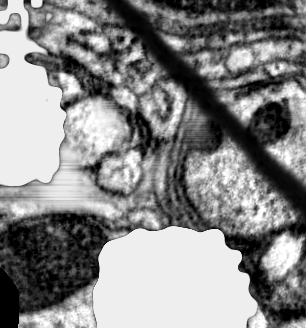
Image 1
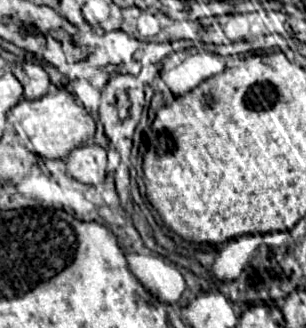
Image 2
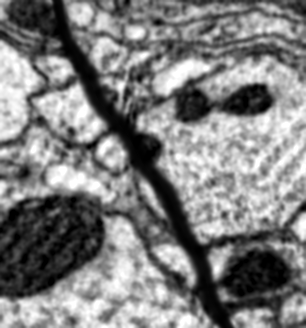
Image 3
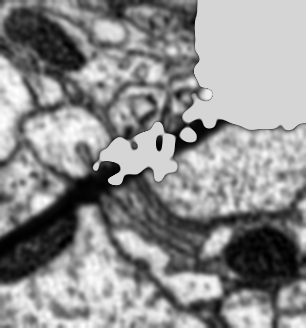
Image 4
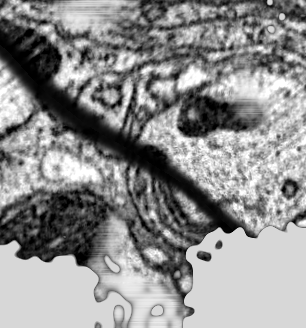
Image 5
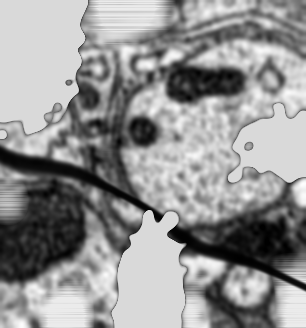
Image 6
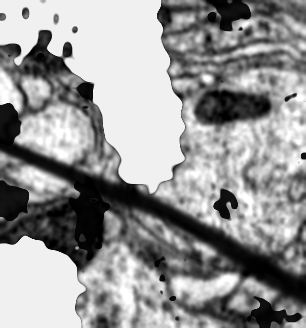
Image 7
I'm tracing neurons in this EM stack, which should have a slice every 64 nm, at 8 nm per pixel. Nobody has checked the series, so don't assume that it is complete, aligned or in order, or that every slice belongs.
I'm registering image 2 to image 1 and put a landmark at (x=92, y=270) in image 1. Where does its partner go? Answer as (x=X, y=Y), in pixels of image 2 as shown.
(x=58, y=260)

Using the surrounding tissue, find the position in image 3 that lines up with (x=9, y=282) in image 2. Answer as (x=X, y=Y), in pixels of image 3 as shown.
(x=22, y=275)

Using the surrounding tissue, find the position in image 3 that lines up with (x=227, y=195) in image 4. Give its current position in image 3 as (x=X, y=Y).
(x=217, y=220)

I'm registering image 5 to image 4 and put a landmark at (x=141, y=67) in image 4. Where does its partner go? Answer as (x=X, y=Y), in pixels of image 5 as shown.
(x=108, y=60)

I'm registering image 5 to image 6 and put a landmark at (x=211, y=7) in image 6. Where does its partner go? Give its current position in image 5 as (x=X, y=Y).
(x=240, y=30)

